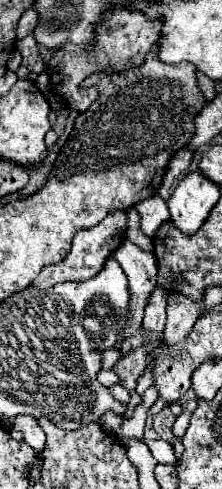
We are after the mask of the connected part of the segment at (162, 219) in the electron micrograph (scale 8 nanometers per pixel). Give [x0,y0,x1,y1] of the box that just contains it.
[134,195,170,237]

